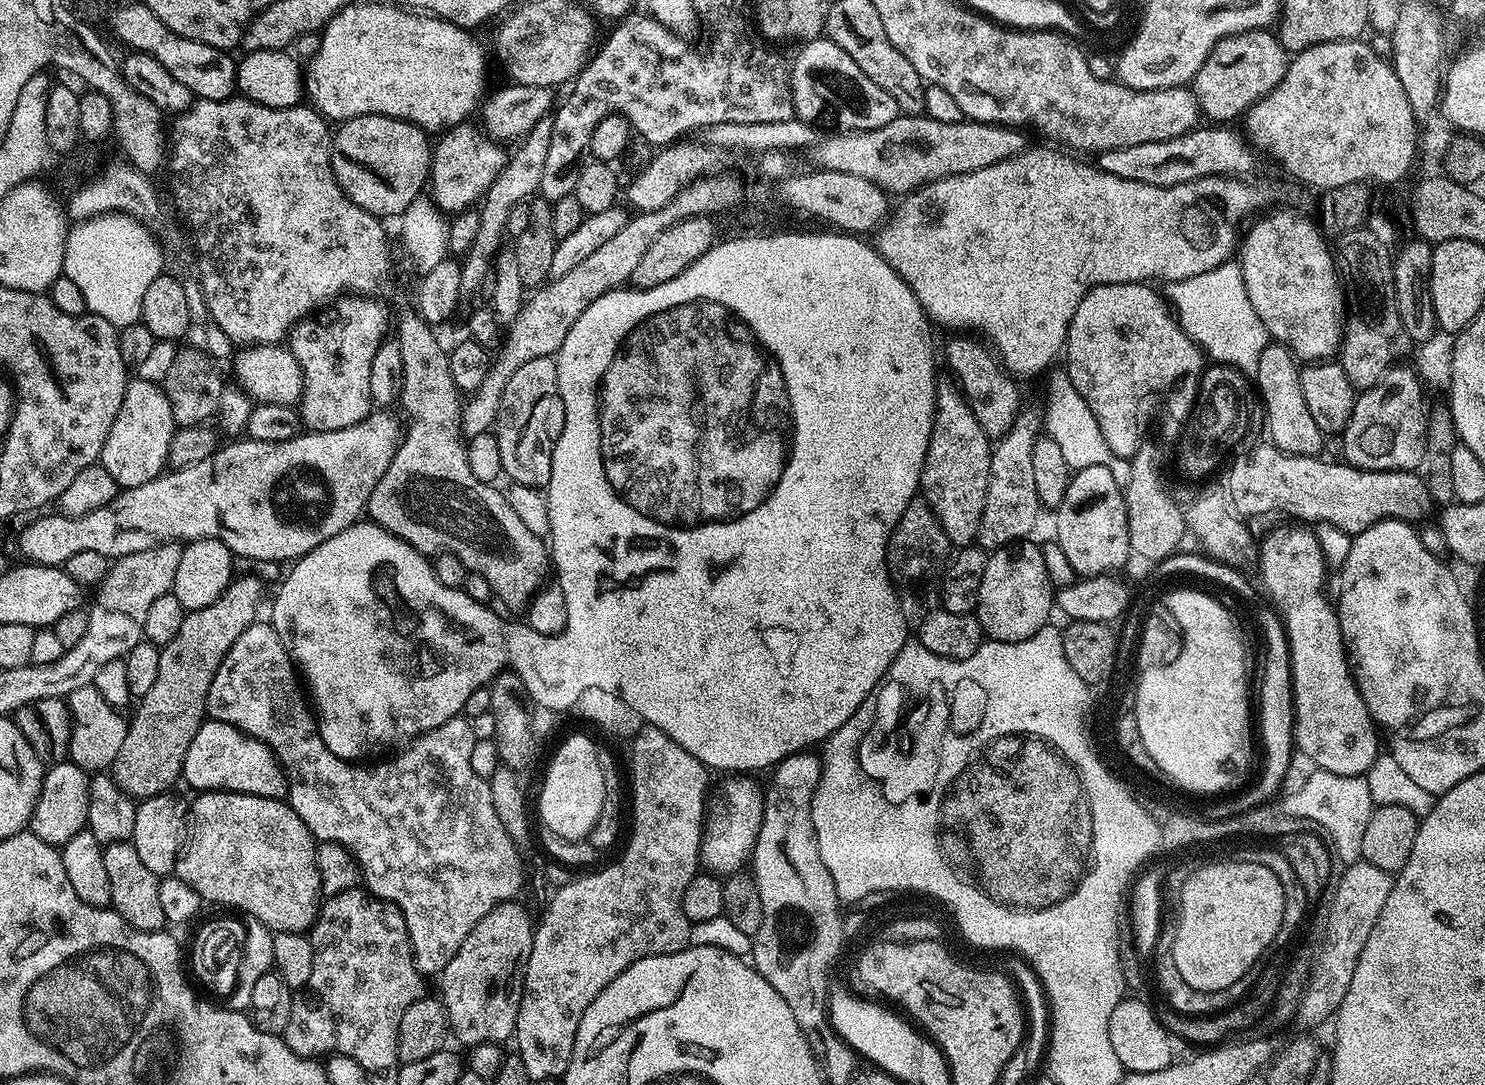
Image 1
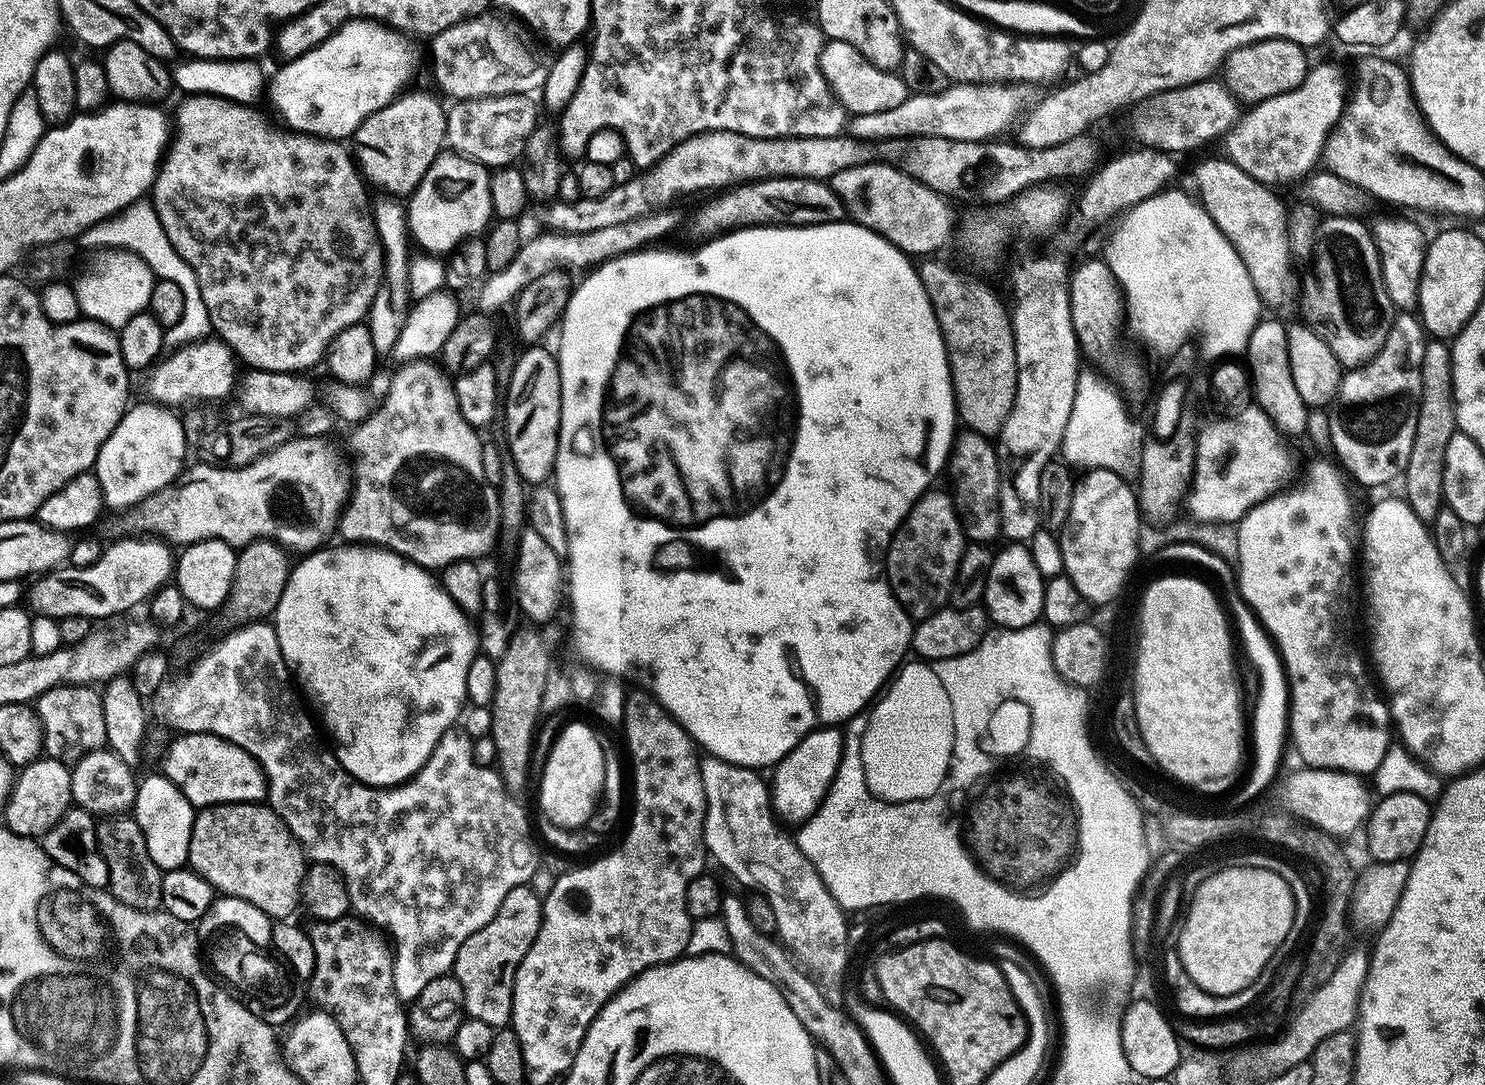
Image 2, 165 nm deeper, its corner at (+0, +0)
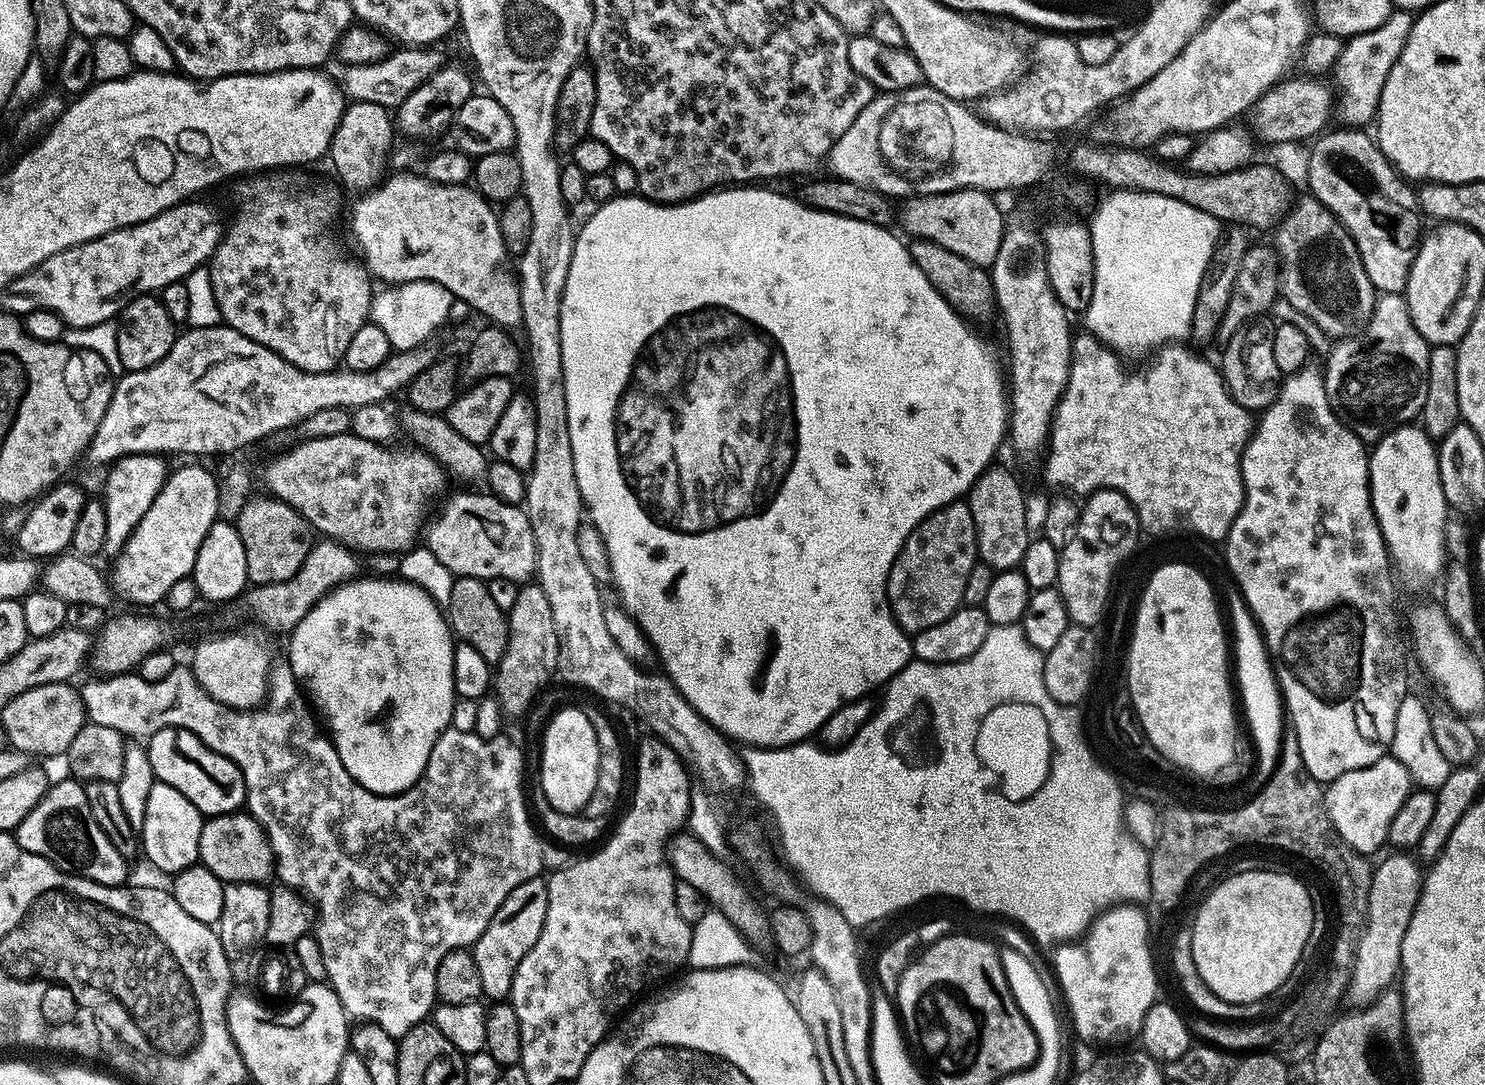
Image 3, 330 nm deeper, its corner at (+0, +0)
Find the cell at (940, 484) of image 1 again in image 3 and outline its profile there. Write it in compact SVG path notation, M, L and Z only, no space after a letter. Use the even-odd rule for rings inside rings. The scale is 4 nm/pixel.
M989 466L969 490L966 503L976 523L976 551L979 559L996 572L1019 569L1030 539L1028 508L1016 476L1008 468Z

